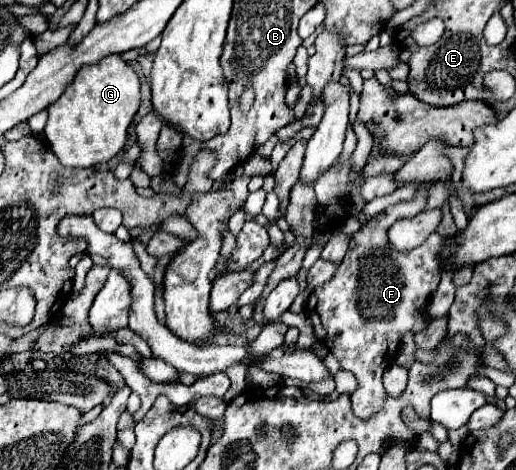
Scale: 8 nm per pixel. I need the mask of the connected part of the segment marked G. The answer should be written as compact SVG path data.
M109 55L95 65L83 65L75 75L73 83L63 91L63 95L55 103L51 103L51 107L47 107L49 119L45 125L45 137L49 141L51 151L65 167L75 169L95 167L99 163L111 161L123 151L123 145L127 143L127 129L139 107L141 107L141 85L135 69L129 63L125 63L119 55Z

